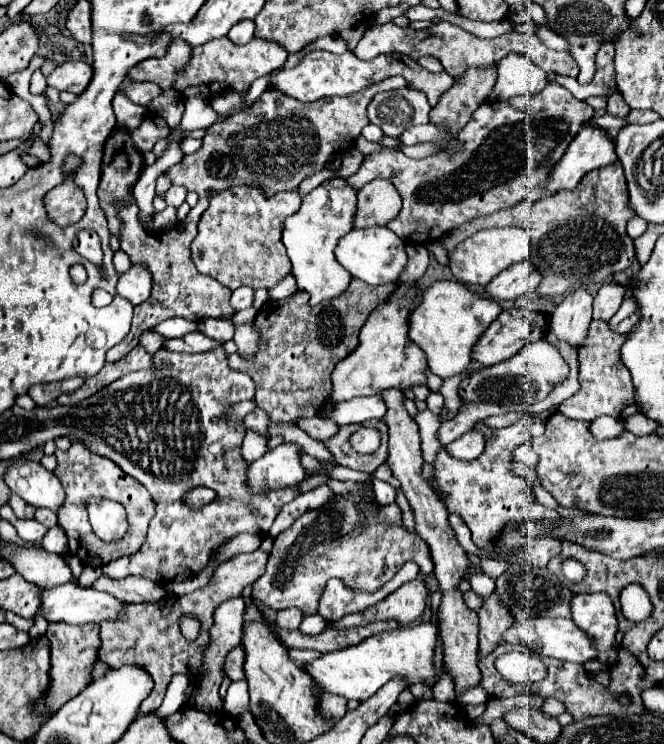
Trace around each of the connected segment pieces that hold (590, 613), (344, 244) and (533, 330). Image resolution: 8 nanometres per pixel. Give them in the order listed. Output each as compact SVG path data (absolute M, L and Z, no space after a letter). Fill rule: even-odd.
M606 593L574 595L572 619L596 641L600 663L612 667L617 662L618 656L616 645L618 621L612 599Z
M378 225L366 229L352 229L348 235L344 235L336 247L336 259L346 271L350 271L352 277L358 277L370 285L396 283L398 275L404 271L408 261L404 251L404 241L388 227L378 227Z
M516 307L502 311L498 319L494 319L494 323L490 323L490 327L482 333L482 339L474 343L472 361L482 363L482 365L494 365L494 363L500 363L502 359L510 359L526 343L534 343L540 337L544 337L546 329L548 329L548 317L538 311L526 311L526 309L516 309Z

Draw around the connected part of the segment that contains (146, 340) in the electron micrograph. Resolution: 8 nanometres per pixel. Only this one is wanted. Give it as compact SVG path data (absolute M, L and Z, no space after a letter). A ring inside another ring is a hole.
M146 331L142 337L140 337L140 345L152 355L152 353L156 353L160 347L162 347L162 341L164 341L164 337L162 335L156 335L156 333L152 333L152 331Z

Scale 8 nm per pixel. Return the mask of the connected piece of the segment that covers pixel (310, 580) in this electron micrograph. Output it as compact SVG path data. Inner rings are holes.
M372 479L362 483L362 493L340 493L330 499L330 505L318 511L306 511L286 531L274 539L274 549L268 559L266 573L254 583L252 597L280 611L298 607L306 615L314 615L318 599L332 577L342 579L352 589L376 591L382 587L404 561L414 561L420 573L432 575L434 563L426 541L412 533L402 523L402 511L396 503L378 505L368 491Z

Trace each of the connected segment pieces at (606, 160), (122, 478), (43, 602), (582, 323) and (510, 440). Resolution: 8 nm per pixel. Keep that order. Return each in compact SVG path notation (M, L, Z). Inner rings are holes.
M582 127L566 149L566 155L562 155L554 171L550 171L542 197L558 191L572 191L588 171L610 165L616 159L614 141L610 141L604 131Z
M72 443L72 447L68 451L56 451L54 453L58 459L58 467L54 471L54 475L60 479L66 499L62 503L62 507L58 509L58 517L60 517L60 527L66 531L68 535L68 547L72 555L78 555L82 559L82 563L92 565L92 567L102 567L106 563L110 563L112 559L118 559L122 555L130 555L136 549L140 549L140 541L146 539L146 529L150 519L154 517L154 499L150 497L150 493L146 491L146 487L142 487L142 483L138 483L136 479L132 479L130 475L126 475L124 471L120 471L116 467L114 461L94 455L90 449L86 449L82 443ZM88 497L110 497L112 501L122 503L122 507L126 509L128 515L128 531L122 539L114 541L114 543L106 543L102 539L98 539L88 523L88 513L86 513L86 499Z
M74 583L40 589L38 615L48 623L100 623L112 619L122 609L122 603L108 593L84 589Z
M576 289L568 293L556 307L550 321L550 329L558 339L568 341L578 349L586 339L590 321L592 321L592 295L586 289Z
M527 415L504 429L488 429L482 425L476 425L474 429L484 433L486 437L486 449L484 453L474 461L464 461L451 457L445 448L437 455L435 464L436 479L438 487L446 493L446 507L450 513L458 513L468 529L472 531L472 541L478 547L498 551L494 541L500 535L500 529L508 523L518 523L522 519L554 519L558 513L554 509L548 509L540 505L538 501L532 501L532 487L526 483L526 479L516 477L510 473L508 461L512 459L512 451L516 445L526 441L526 431L534 423L533 418Z

